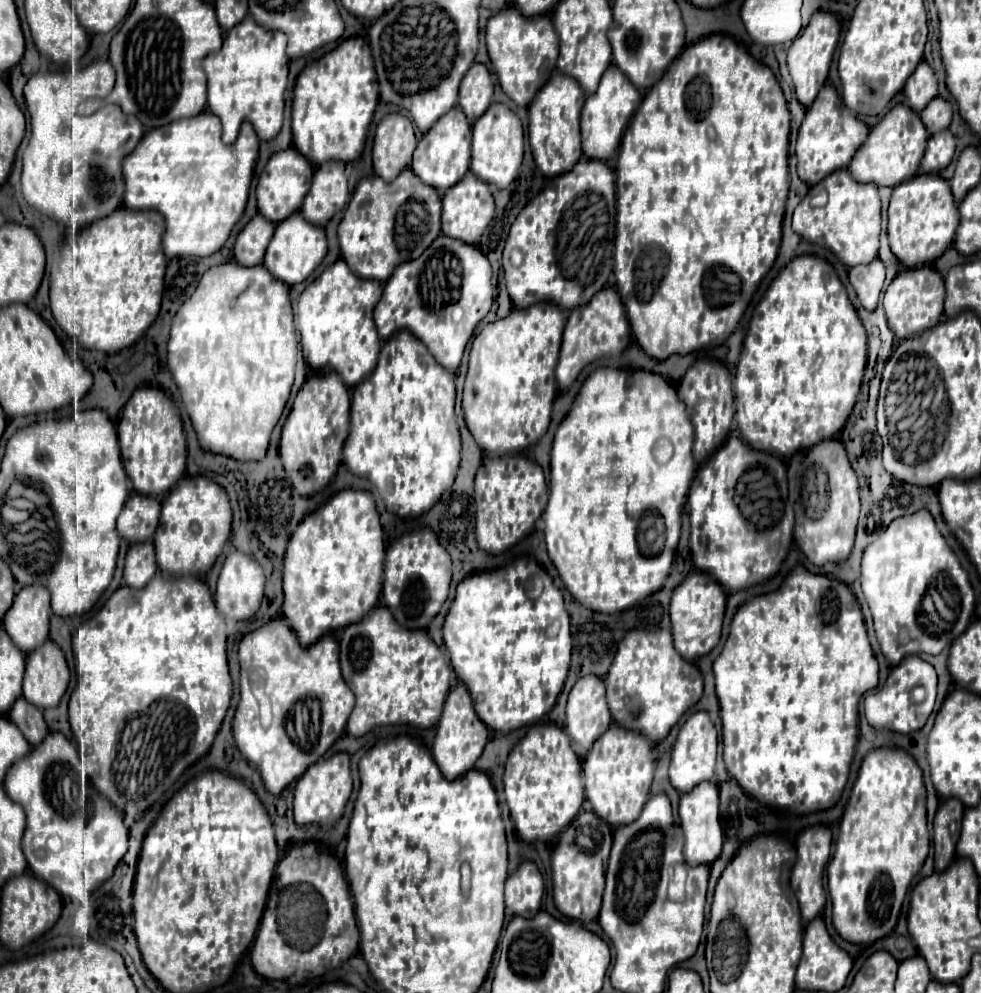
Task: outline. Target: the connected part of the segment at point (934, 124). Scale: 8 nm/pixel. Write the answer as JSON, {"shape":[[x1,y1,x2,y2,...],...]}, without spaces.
{"shape":[[934,98,922,112,920,118,928,130,928,134,938,134,940,130,946,130,952,122,952,106,942,100,942,98]]}

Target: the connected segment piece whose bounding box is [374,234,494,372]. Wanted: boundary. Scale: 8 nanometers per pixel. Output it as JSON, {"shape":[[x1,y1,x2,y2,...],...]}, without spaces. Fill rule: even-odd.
{"shape":[[440,234,432,246,412,262,400,264,384,286,384,294,374,310,374,322,382,340,396,330,410,330,426,346,432,332,446,334,446,370,456,372,468,340,478,322,492,306,492,268,488,258,470,244]]}

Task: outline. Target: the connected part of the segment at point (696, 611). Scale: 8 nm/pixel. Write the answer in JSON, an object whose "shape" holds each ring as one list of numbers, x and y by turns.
{"shape":[[692,572,686,580,674,590,670,602,670,620,672,620,672,638,674,648,688,662,706,656,718,642,722,634,722,620,726,608,724,588,706,572]]}

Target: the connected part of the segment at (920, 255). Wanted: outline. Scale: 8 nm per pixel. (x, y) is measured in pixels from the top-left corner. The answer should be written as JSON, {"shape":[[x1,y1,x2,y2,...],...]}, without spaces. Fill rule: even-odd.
{"shape":[[918,174,892,190,888,208,888,240,894,256,904,268,934,264,952,244,958,226,958,206,950,192,950,182,934,174]]}

